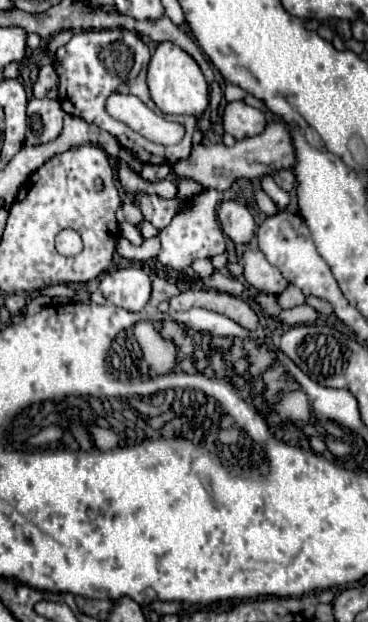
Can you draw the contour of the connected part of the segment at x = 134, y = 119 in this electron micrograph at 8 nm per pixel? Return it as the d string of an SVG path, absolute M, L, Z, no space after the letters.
M112 92L106 100L106 112L114 116L114 120L124 122L134 132L156 144L178 144L184 136L182 124L168 122L166 118L154 114L148 106L144 106L142 100L132 94Z

